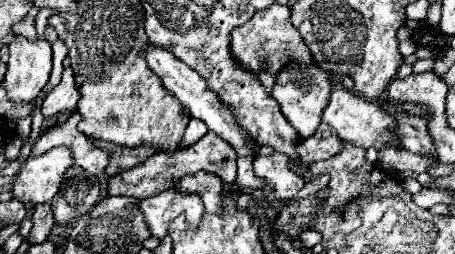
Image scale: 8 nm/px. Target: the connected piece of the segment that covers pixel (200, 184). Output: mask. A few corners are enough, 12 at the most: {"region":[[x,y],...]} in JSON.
{"region":[[201,170],[174,188],[201,193],[207,213],[223,213],[223,183]]}

